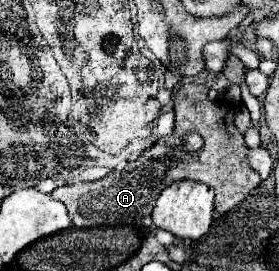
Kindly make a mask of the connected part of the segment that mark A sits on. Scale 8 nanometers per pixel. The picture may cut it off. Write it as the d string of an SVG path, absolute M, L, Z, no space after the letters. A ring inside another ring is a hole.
M186 83L176 91L176 127L172 131L172 135L162 137L154 143L154 147L142 151L142 155L128 163L122 171L112 171L106 177L98 179L98 181L90 181L90 183L68 183L62 187L56 187L52 191L52 197L62 201L70 213L72 225L74 227L100 227L100 225L132 225L138 223L140 219L148 217L152 213L152 207L158 199L158 195L162 193L162 189L174 181L182 181L182 179L194 179L194 181L202 181L206 185L210 185L216 191L216 213L224 215L230 209L234 209L254 187L260 185L260 175L248 167L246 163L246 143L244 137L240 135L240 131L234 125L234 109L226 103L210 103L208 101L208 87L206 85L198 85L198 83ZM188 131L198 131L204 137L204 149L198 153L186 153L182 149L182 137Z

